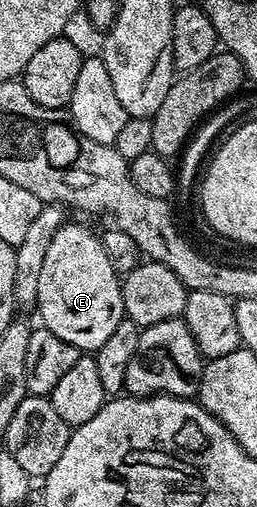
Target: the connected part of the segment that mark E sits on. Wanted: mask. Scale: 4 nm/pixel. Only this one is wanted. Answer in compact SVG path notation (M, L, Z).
M73 220L55 232L55 240L47 248L47 257L43 259L43 272L39 276L39 296L37 297L36 313L41 313L40 325L44 329L55 332L59 340L67 340L67 344L75 344L82 352L96 352L103 348L103 343L111 337L111 332L119 328L126 318L125 305L121 295L122 279L111 268L111 260L107 260L107 252L103 248L100 237L92 234L85 226L76 226Z

